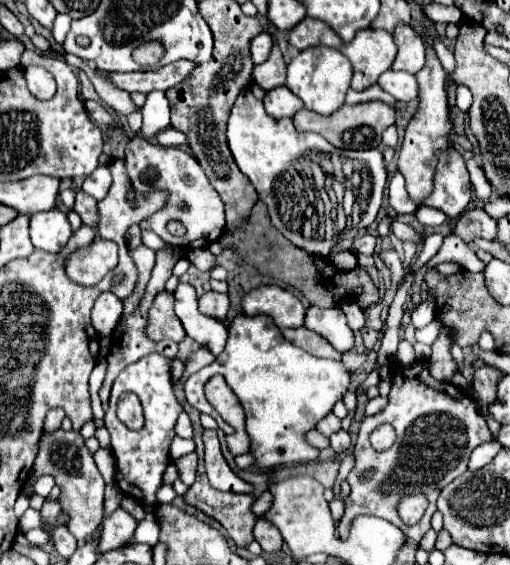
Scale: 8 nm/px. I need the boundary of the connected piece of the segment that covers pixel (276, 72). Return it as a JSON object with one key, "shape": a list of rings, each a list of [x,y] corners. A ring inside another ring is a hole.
{"shape":[[[277,43],[271,51],[271,57],[265,63],[255,65],[253,81],[257,85],[261,85],[265,91],[269,91],[273,87],[279,87],[279,85],[285,85],[285,61],[281,57],[281,51],[279,51]]]}

